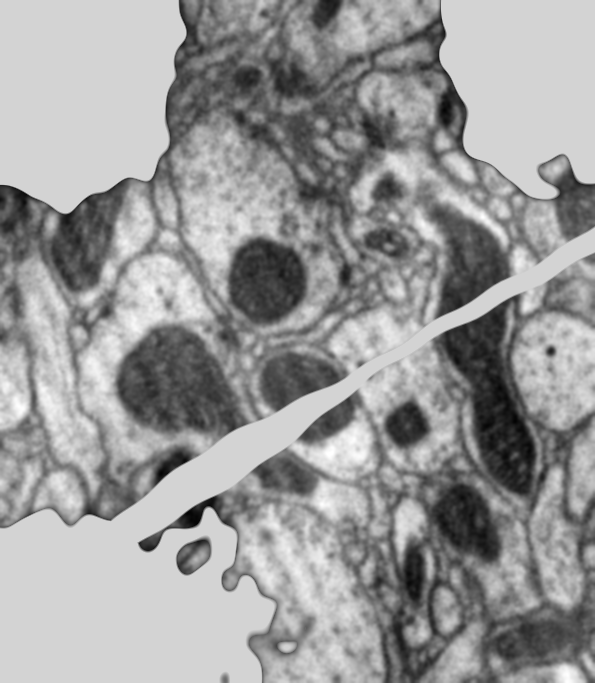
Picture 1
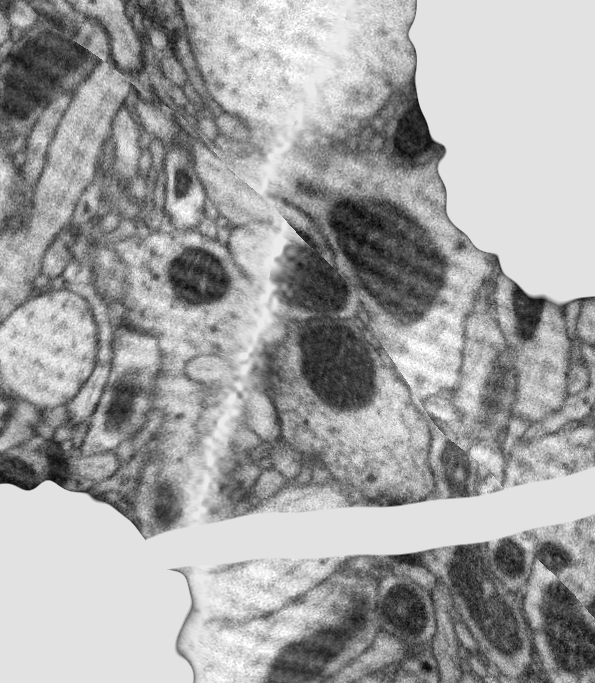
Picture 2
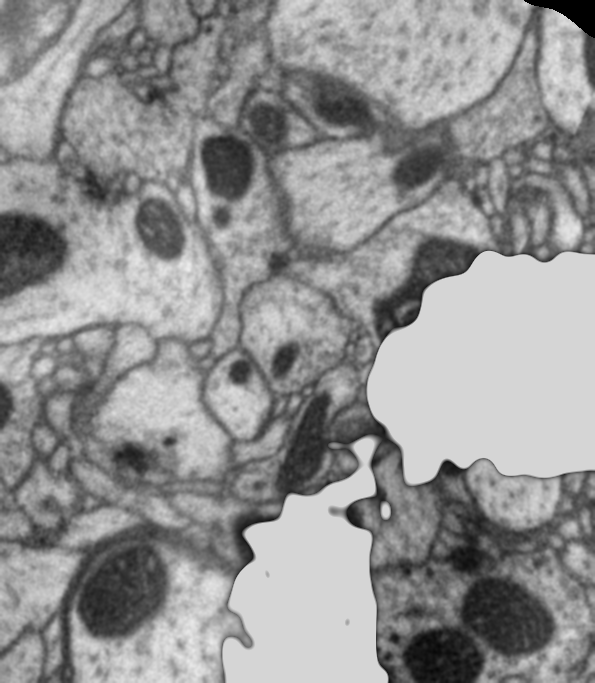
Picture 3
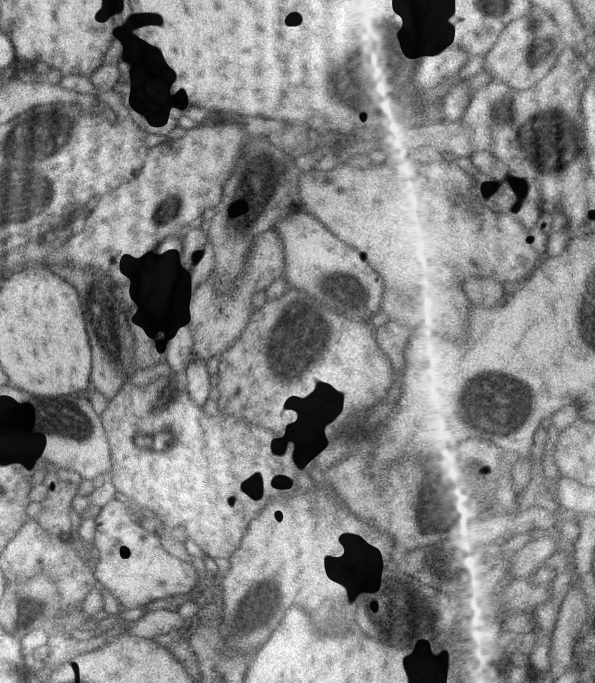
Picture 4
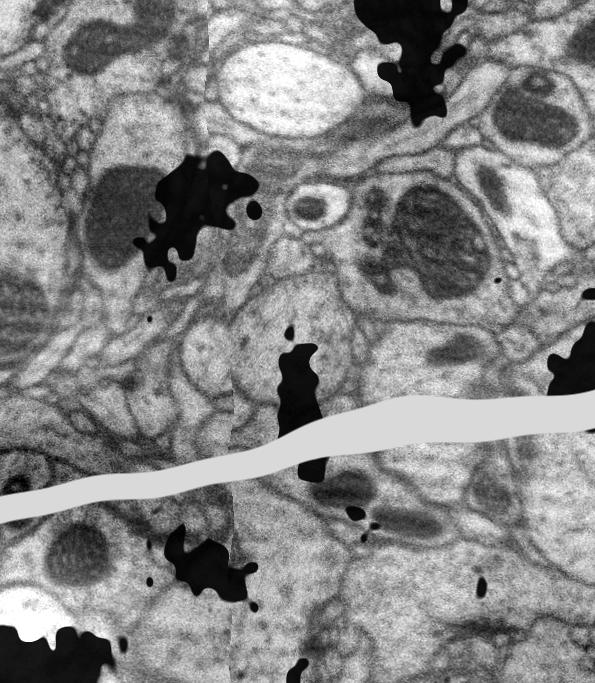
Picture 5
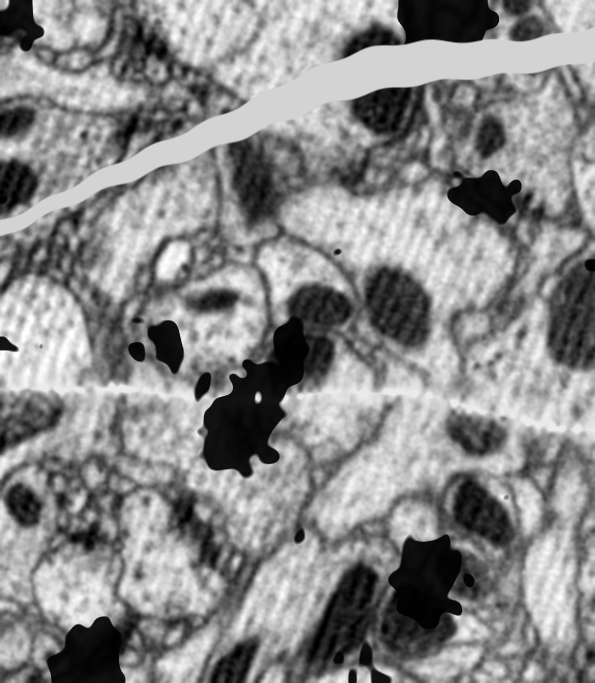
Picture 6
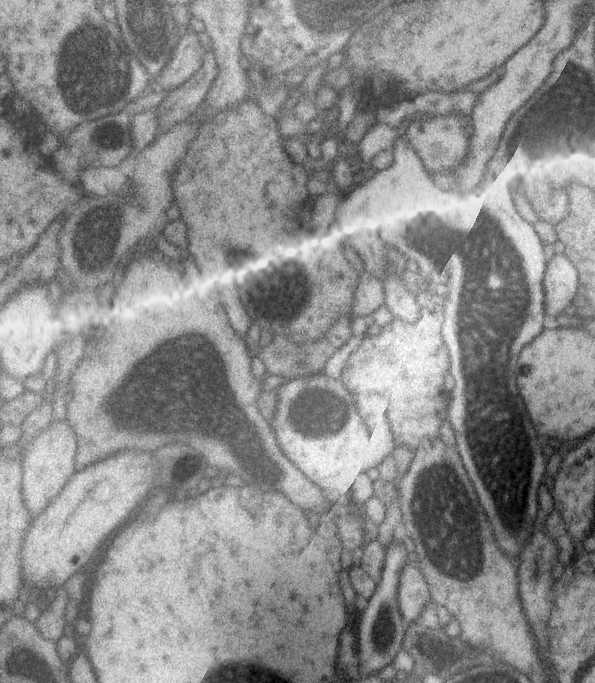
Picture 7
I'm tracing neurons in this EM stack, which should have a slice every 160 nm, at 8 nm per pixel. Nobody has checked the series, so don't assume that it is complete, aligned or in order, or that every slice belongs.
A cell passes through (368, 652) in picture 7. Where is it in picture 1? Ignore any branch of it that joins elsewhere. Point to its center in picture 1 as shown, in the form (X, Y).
(416, 557)

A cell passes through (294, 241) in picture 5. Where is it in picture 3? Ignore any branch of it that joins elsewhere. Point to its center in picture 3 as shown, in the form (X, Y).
(305, 456)

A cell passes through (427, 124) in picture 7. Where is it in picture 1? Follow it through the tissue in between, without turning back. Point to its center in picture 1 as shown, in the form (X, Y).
(409, 104)

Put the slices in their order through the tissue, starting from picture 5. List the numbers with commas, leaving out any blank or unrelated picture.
5, 3, 4, 6, 2, 1, 7

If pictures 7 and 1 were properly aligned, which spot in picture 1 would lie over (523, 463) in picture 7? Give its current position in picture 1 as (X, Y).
(533, 455)

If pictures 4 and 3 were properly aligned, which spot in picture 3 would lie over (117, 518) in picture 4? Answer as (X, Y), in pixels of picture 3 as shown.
(545, 253)

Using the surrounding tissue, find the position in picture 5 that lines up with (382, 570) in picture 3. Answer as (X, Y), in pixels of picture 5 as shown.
(127, 126)

